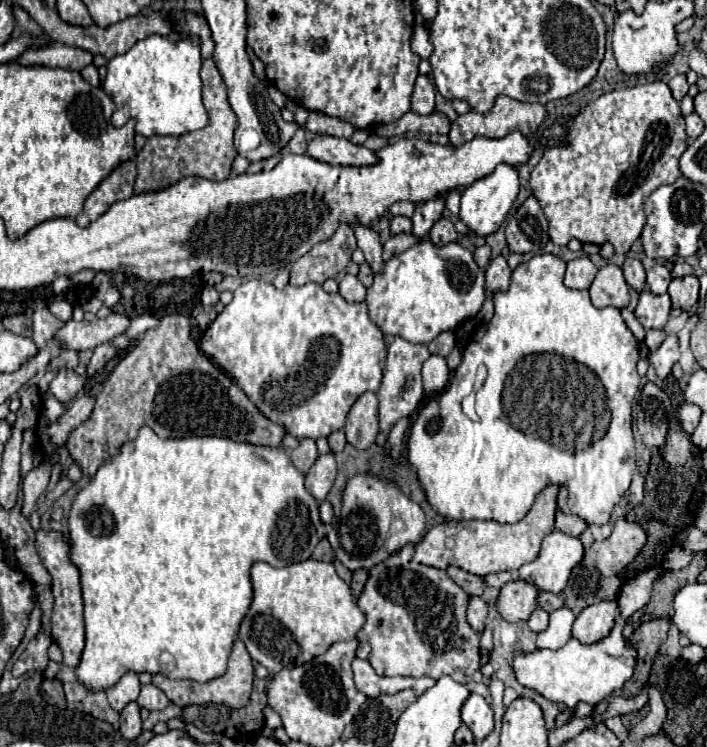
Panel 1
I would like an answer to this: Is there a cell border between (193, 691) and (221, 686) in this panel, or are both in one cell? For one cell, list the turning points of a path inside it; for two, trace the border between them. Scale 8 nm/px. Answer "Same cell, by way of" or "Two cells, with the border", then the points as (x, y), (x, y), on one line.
Same cell, by way of (208, 688)

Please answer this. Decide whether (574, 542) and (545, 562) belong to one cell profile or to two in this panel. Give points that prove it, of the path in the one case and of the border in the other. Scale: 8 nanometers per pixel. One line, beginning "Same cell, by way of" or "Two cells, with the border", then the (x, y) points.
Same cell, by way of (545, 560)

